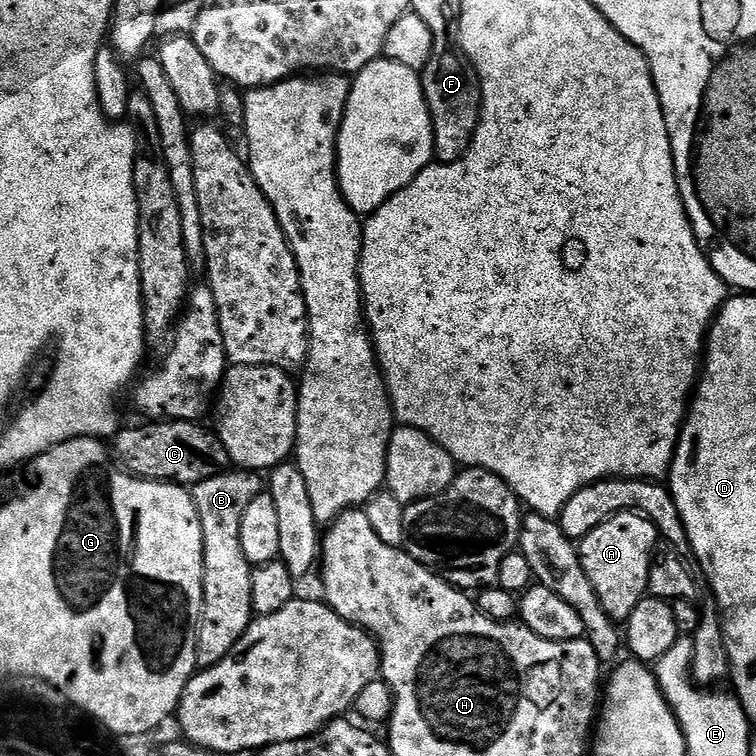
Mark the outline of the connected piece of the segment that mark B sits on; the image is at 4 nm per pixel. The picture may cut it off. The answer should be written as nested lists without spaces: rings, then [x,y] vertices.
[[[241,470],[221,471],[219,476],[206,478],[201,484],[191,489],[192,500],[198,510],[198,518],[202,522],[202,542],[204,543],[204,601],[200,611],[200,629],[198,630],[198,646],[196,647],[196,663],[201,669],[213,668],[246,634],[254,619],[252,599],[250,598],[250,578],[254,565],[242,552],[242,514],[250,507],[250,502],[262,494],[262,480],[255,471]]]

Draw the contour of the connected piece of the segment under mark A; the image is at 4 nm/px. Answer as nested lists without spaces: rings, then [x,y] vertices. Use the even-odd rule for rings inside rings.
[[[619,512],[578,542],[582,570],[586,570],[586,578],[590,578],[594,594],[598,594],[598,602],[602,602],[602,610],[606,610],[612,620],[626,622],[630,614],[634,614],[634,606],[648,596],[650,566],[658,552],[656,540],[654,521],[638,512]]]

